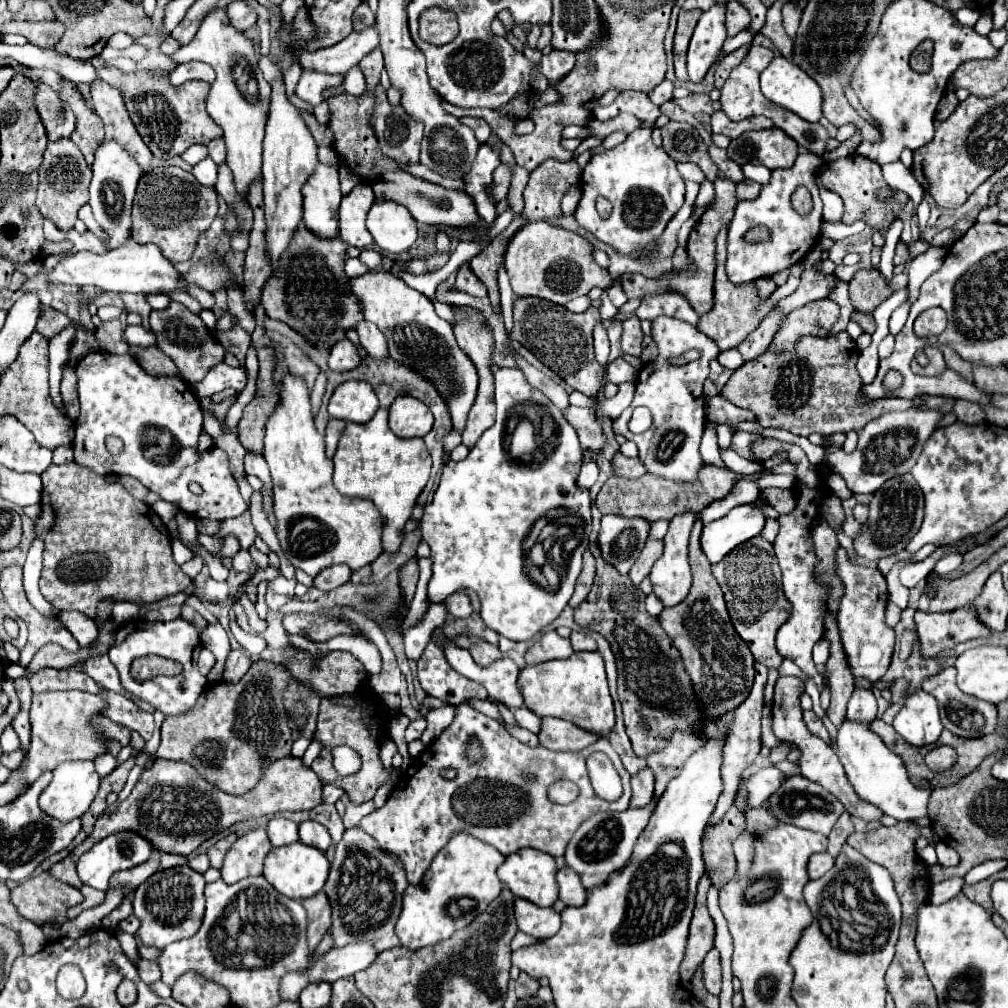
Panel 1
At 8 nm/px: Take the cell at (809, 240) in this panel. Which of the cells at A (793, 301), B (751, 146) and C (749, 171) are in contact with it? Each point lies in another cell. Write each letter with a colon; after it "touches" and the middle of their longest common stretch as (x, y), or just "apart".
A: touches (808, 251)
B: touches (788, 167)
C: touches (769, 179)

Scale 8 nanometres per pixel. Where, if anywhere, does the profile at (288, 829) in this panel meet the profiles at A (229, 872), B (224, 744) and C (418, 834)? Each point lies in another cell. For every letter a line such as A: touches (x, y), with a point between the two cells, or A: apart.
A: touches (269, 841)
B: apart
C: apart

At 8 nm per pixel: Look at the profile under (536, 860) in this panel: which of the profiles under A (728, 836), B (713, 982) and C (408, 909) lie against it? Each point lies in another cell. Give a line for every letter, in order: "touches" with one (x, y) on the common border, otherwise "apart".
A: apart
B: apart
C: touches (497, 874)

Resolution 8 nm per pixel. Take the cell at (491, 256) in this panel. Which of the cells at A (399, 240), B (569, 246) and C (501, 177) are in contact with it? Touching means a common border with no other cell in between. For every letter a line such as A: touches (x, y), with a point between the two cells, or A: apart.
A: apart
B: touches (509, 240)
C: apart

